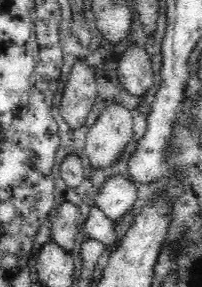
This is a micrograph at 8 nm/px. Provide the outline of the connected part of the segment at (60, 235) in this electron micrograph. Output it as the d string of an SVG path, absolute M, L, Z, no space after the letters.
M63 202L54 209L51 217L50 238L61 249L69 253L73 250L75 238L82 228L79 211L77 206L71 202Z

